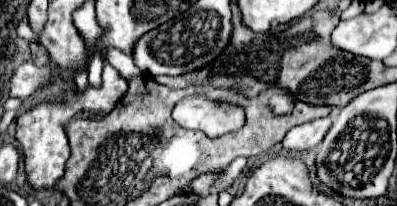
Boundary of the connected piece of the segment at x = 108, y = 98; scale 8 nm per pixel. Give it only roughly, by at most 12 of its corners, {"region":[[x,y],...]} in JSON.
{"region":[[110,64],[102,86],[66,90],[16,120],[34,190],[52,188],[70,156],[64,122],[102,120],[128,88]]}

